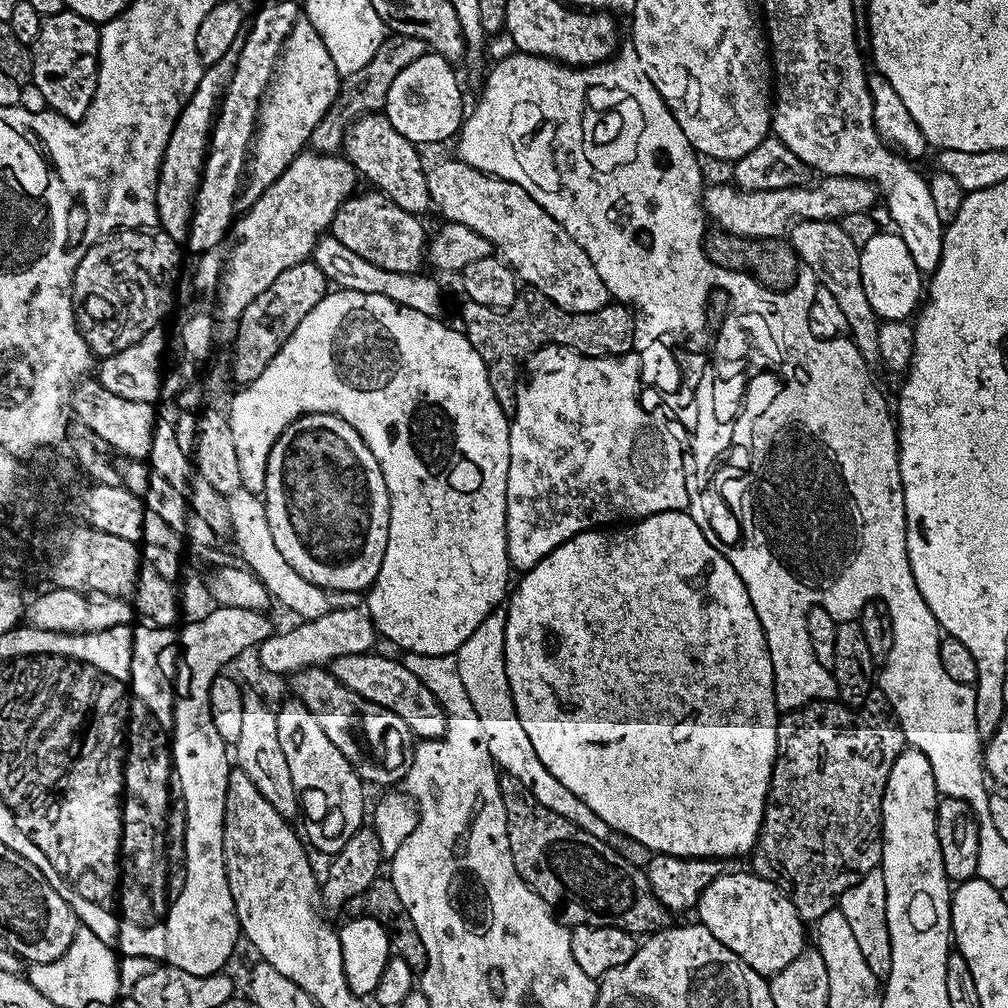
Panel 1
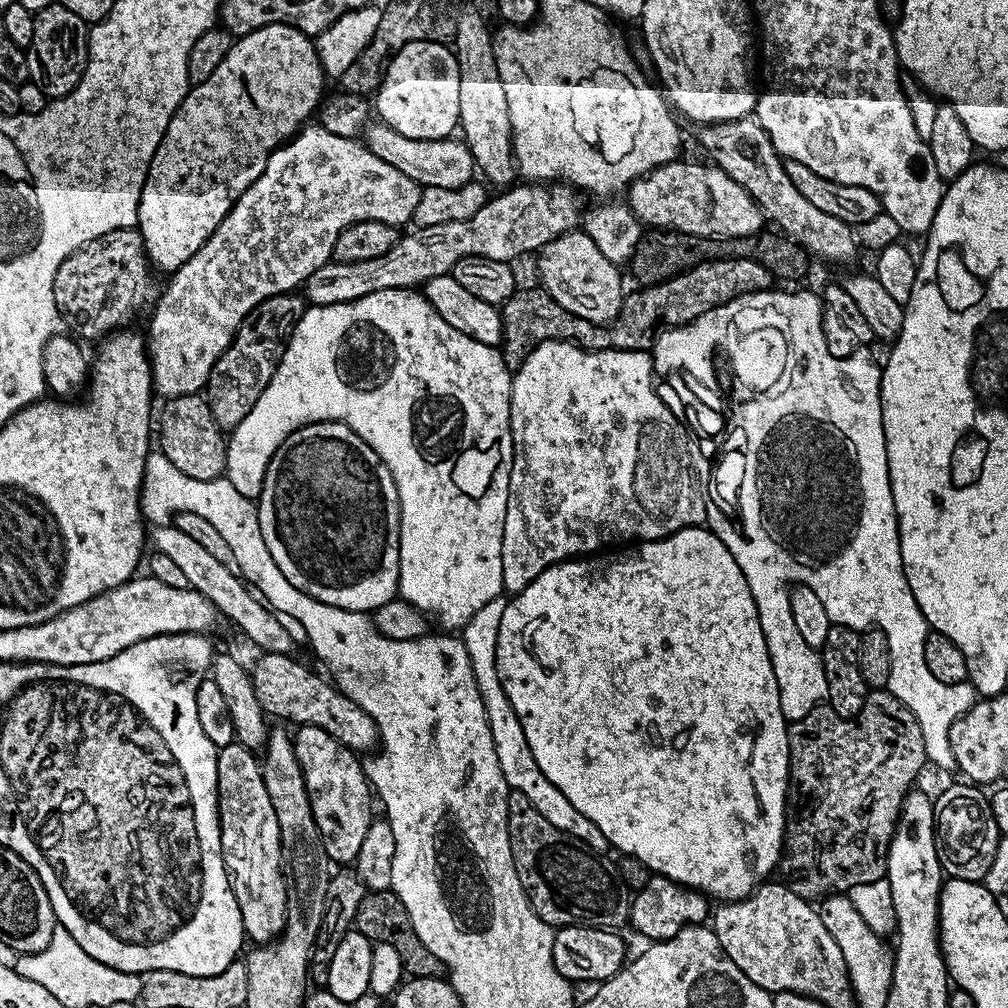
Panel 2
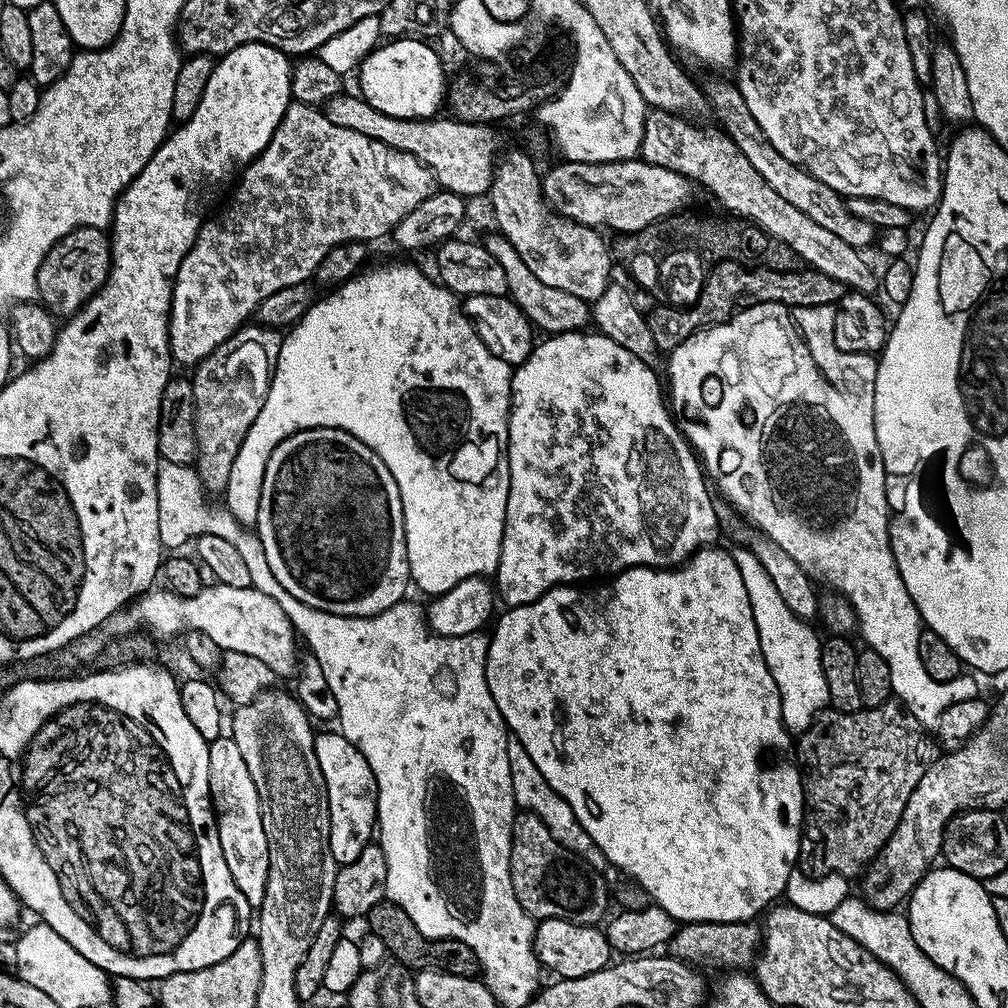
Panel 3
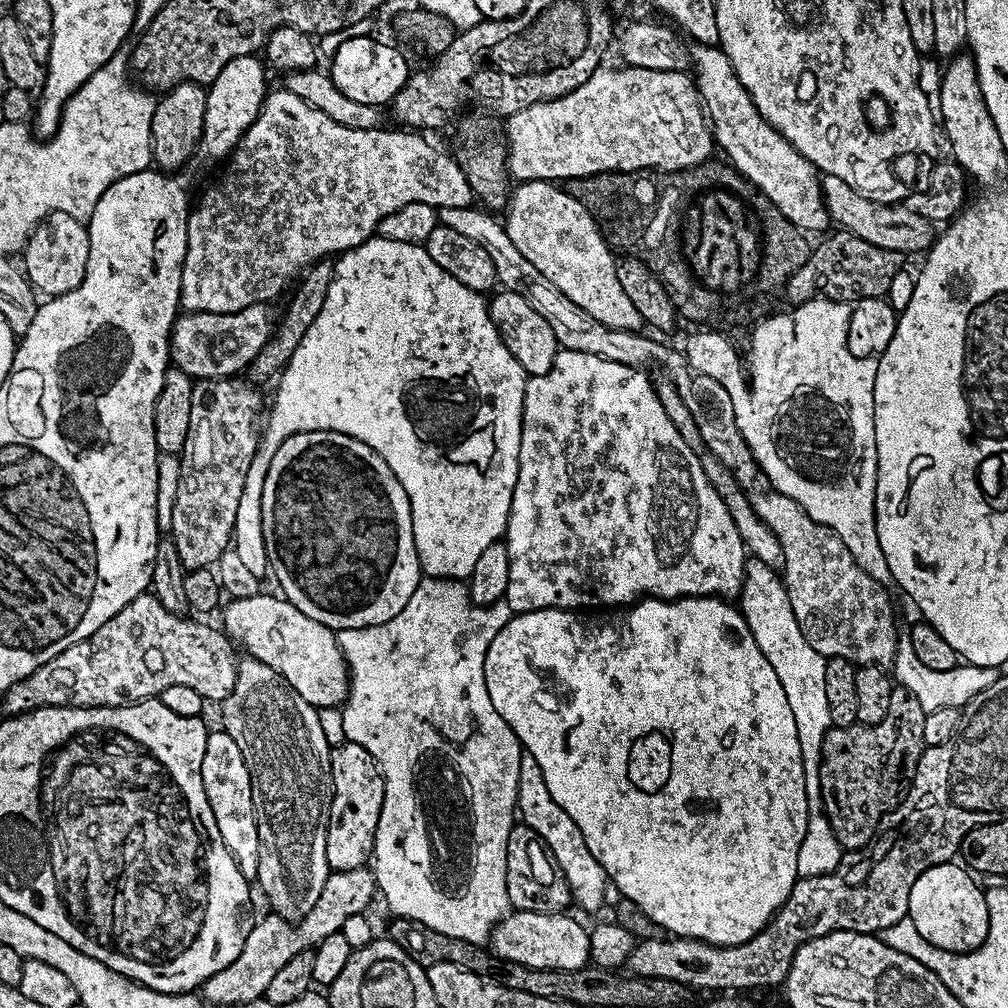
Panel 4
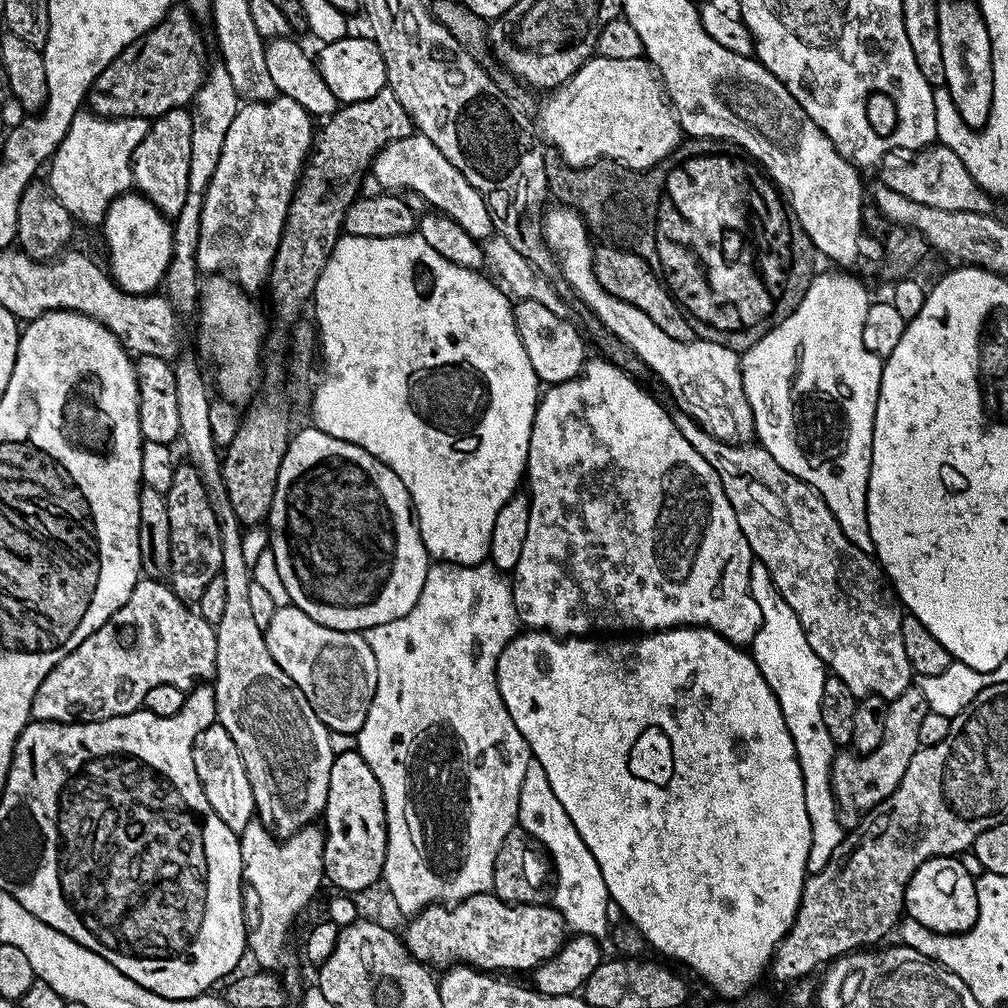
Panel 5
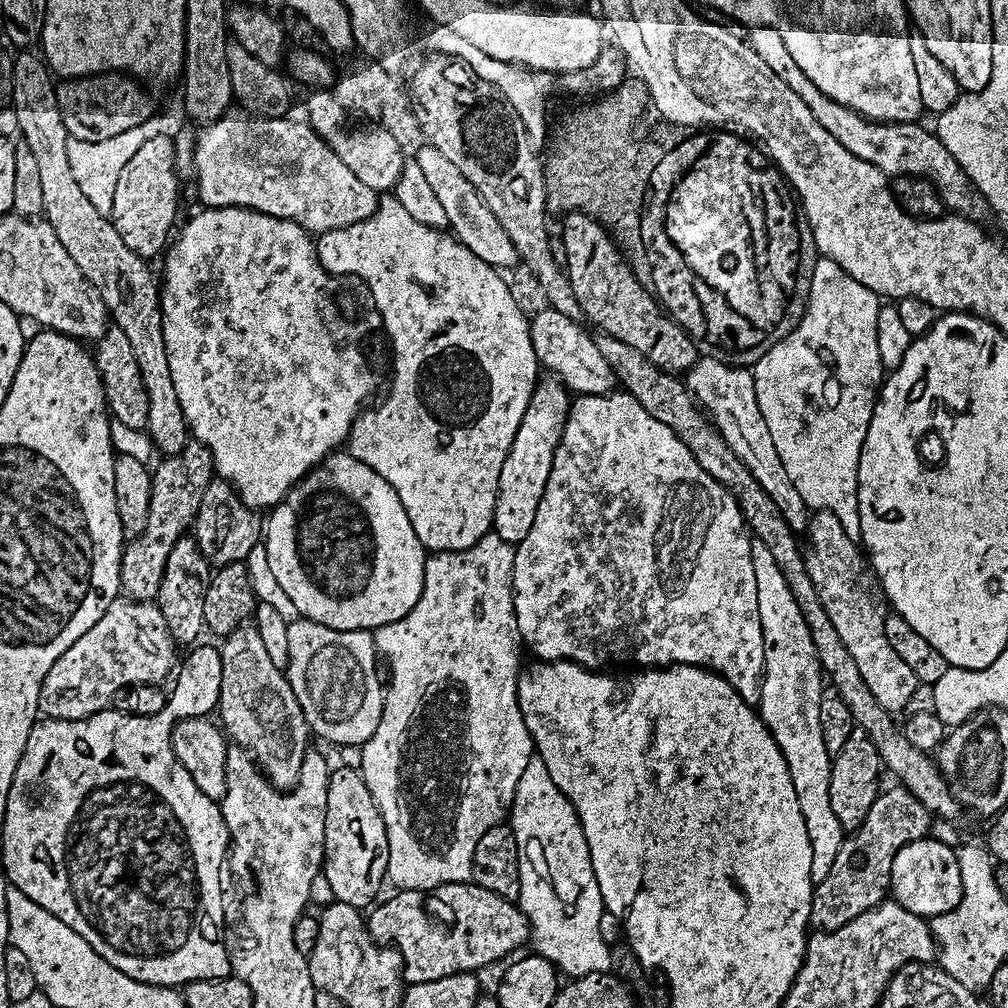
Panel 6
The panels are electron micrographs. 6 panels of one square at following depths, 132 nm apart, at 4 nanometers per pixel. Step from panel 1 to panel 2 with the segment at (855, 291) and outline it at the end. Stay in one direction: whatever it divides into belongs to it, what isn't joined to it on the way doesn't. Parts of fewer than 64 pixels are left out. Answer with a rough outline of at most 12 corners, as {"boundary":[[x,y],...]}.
{"boundary":[[754,118],[699,129],[707,159],[813,257],[848,264],[853,225],[806,202]]}

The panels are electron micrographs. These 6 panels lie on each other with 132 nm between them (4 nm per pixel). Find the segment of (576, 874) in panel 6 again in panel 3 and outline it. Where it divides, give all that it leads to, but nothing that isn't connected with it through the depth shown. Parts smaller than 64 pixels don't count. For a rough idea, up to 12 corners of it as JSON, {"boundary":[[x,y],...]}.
{"boundary":[[509,739],[510,782],[521,809],[593,866],[605,858],[574,810]]}

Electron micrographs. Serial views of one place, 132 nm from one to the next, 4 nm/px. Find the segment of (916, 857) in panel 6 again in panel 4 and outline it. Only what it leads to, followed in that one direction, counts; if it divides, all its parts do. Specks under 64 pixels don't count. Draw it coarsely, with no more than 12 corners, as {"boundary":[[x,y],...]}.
{"boundary":[[935,864],[910,889],[907,916],[947,952],[988,933],[985,889],[967,867]]}

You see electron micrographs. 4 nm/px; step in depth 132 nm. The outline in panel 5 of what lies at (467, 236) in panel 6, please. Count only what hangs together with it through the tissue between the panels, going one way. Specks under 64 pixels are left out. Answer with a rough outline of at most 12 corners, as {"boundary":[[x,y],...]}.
{"boundary":[[390,141],[371,175],[417,192],[477,242],[493,235],[484,196],[430,142]]}

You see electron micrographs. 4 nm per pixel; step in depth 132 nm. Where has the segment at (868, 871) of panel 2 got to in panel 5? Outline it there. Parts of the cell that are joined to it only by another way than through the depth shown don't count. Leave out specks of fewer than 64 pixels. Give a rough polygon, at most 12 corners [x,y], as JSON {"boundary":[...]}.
{"boundary":[[919,686],[888,705],[882,742],[835,761],[832,793],[851,830],[902,782],[929,712]]}

